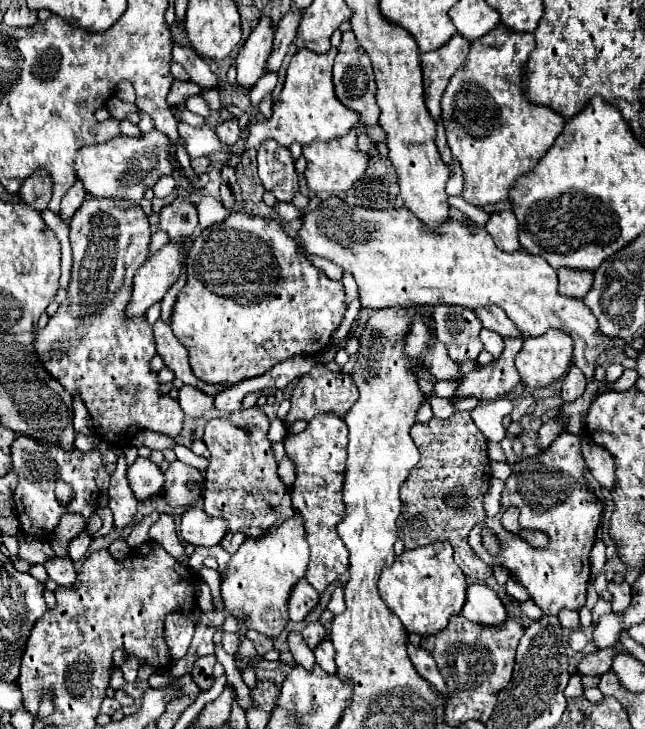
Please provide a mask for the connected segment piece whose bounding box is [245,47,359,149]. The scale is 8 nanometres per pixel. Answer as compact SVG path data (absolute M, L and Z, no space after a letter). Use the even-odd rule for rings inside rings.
M331 47L327 53L321 53L321 55L311 53L309 49L299 49L293 55L287 67L283 91L273 103L273 115L251 127L249 139L245 145L247 149L249 147L257 149L265 139L275 139L283 147L289 147L291 143L309 145L313 141L329 141L329 139L347 135L349 129L359 123L359 115L343 107L335 97L333 81L331 81L331 67L333 67L335 55L337 55L335 47Z

